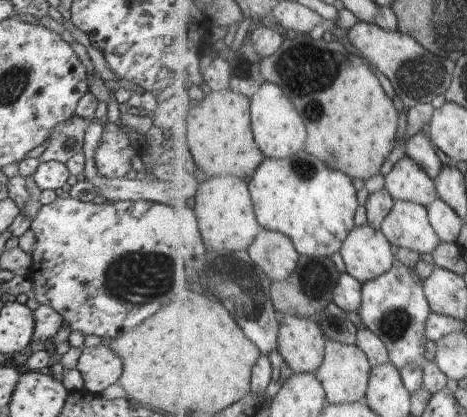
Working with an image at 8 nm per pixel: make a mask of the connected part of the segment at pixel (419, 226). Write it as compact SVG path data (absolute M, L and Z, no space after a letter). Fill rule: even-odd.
M398 201L382 229L395 245L422 252L427 258L444 241L432 223L430 207L413 201Z

